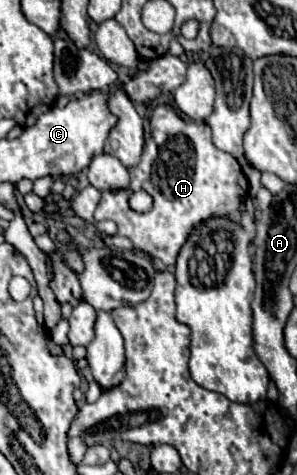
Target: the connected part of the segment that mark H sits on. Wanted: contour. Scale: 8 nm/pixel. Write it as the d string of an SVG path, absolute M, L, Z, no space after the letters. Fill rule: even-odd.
M158 105L152 111L150 137L140 163L128 169L130 185L126 189L102 191L94 219L112 219L118 225L118 235L128 237L136 251L160 259L164 265L174 265L198 223L226 217L240 225L240 205L248 195L248 181L238 161L212 145L210 127L206 123L184 121L170 105ZM136 189L146 189L154 197L154 205L148 213L140 215L128 207L128 197Z

